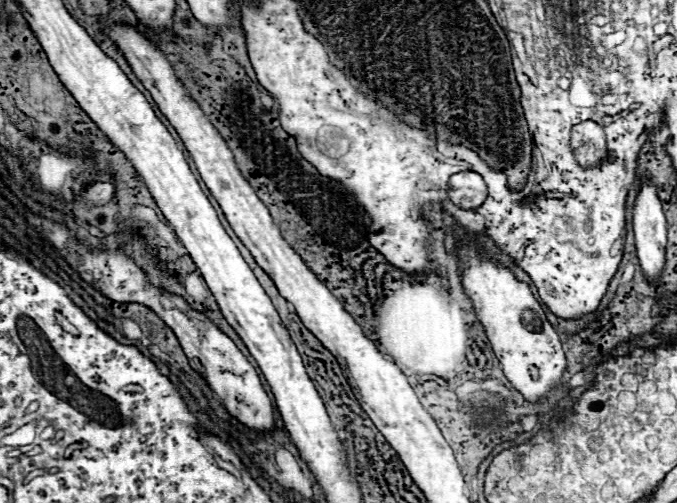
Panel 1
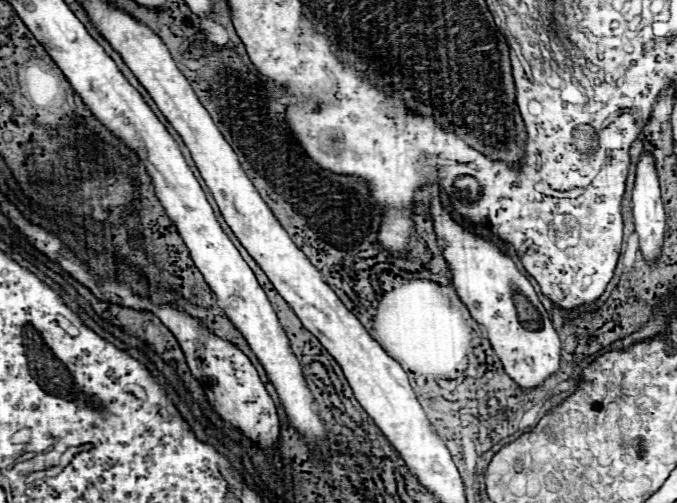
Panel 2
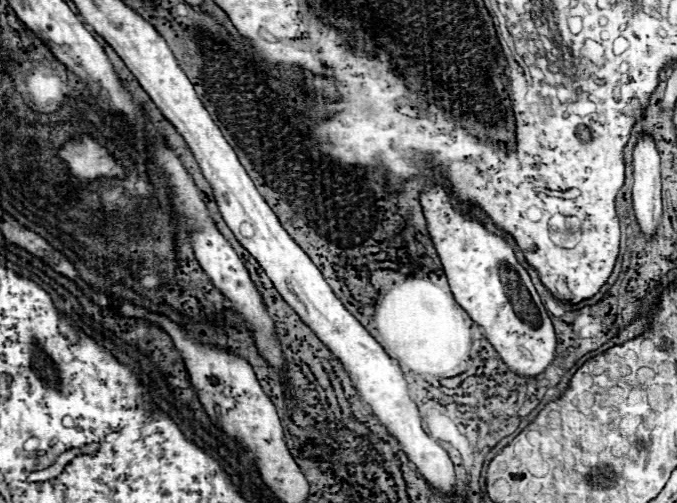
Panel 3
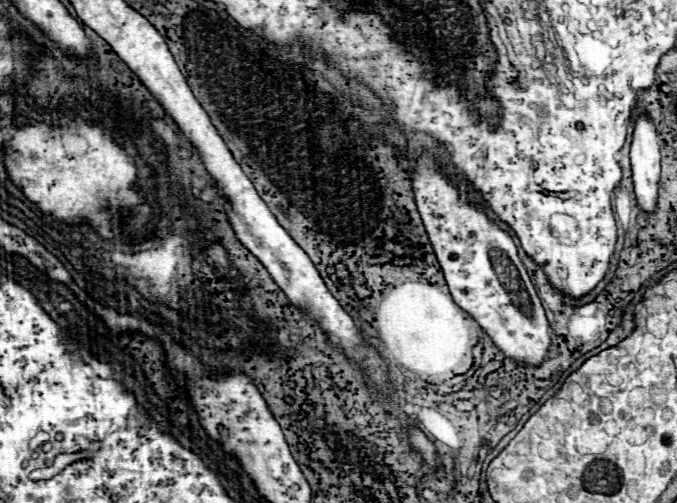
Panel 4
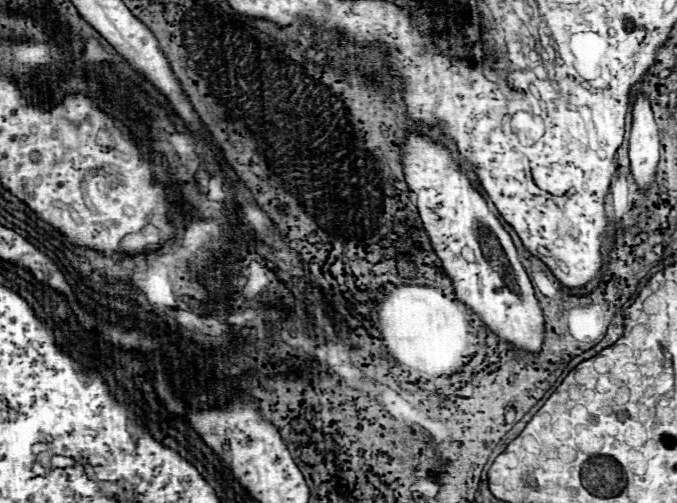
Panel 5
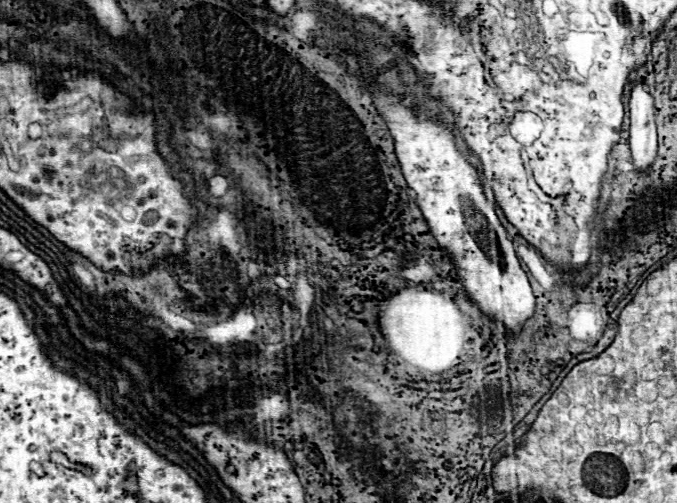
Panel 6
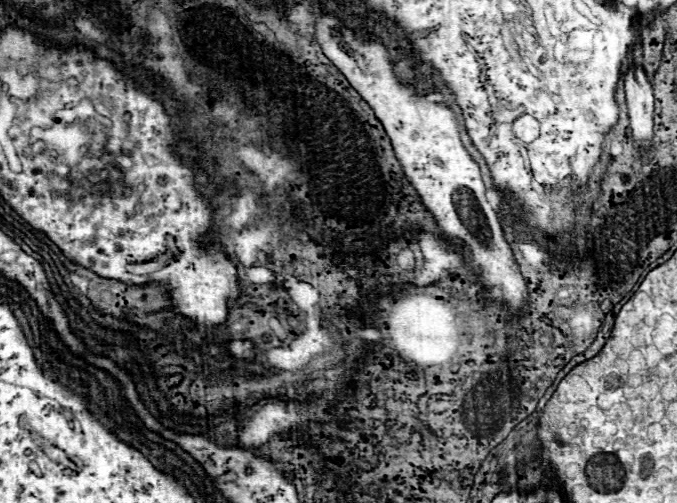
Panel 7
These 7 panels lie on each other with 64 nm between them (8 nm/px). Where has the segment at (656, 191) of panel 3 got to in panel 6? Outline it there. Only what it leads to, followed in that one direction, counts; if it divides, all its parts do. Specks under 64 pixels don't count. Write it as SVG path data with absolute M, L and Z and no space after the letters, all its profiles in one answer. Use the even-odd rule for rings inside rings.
M632 82L630 94L630 152L632 164L638 172L646 172L658 150L656 124L654 124L654 98L644 90L642 84Z

